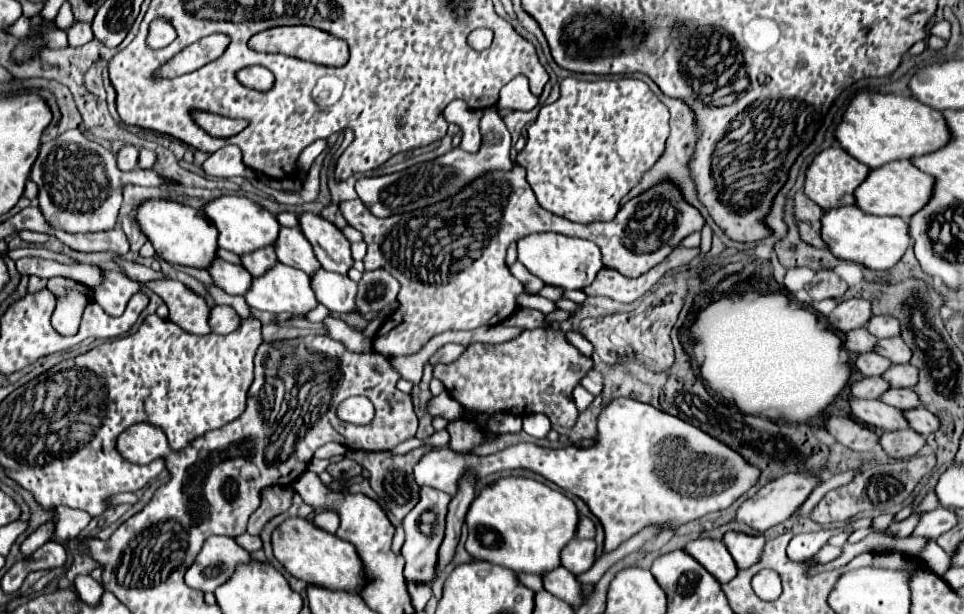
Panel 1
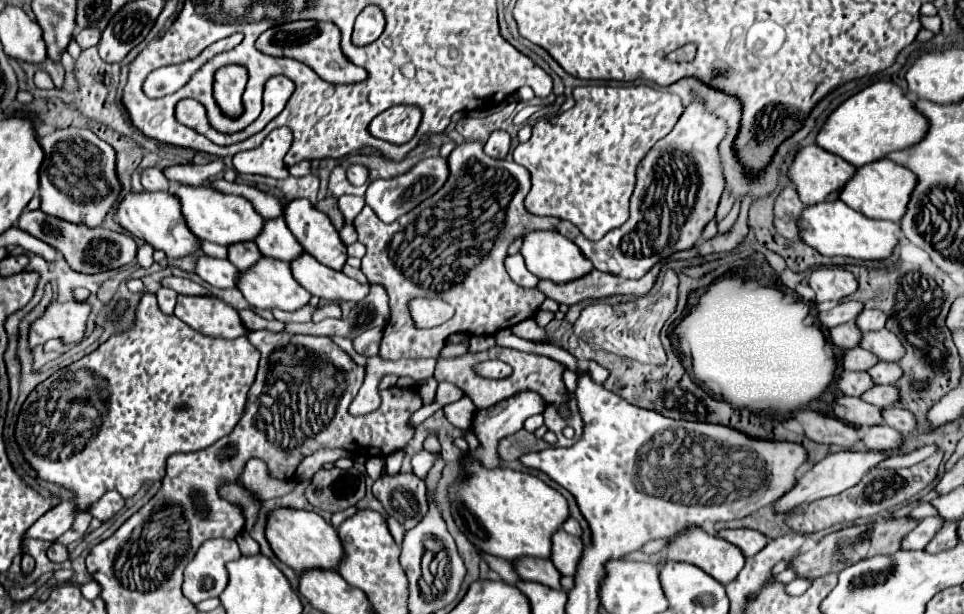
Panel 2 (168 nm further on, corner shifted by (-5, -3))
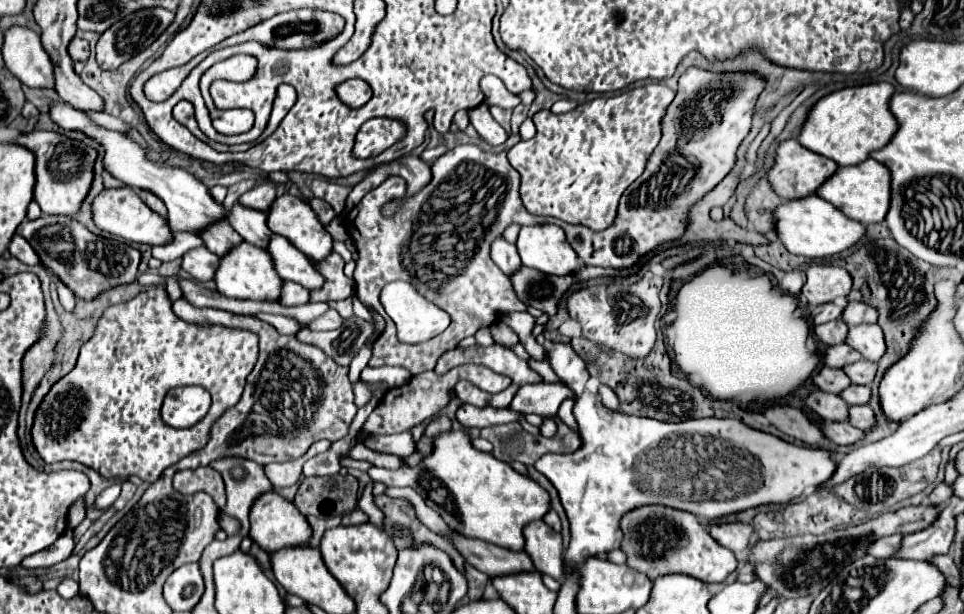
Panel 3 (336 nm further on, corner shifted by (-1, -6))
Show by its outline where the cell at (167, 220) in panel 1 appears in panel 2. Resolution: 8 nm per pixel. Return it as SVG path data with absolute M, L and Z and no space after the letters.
M127 192L117 204L113 220L129 234L145 240L155 250L163 250L171 258L183 258L199 250L199 238L187 228L181 214L181 204L171 192Z

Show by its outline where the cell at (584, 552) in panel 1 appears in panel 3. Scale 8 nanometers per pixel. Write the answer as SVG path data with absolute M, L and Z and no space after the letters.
M533 521L525 527L525 551L531 555L539 573L551 575L557 581L563 581L563 539L561 533L553 531L543 521Z

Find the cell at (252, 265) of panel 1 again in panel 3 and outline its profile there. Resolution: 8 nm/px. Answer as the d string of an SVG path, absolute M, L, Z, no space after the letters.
M221 223L221 227L213 227L213 231L205 231L205 235L201 235L205 247L223 257L225 253L229 253L229 249L233 249L235 245L239 245L243 239L241 235L237 235L237 231L233 231L233 227L229 223Z

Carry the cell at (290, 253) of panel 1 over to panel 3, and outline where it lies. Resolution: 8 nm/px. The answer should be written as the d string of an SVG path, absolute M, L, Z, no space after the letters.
M239 203L233 205L229 213L231 227L251 245L267 249L271 239L271 229L267 227L267 215L261 211L249 211L249 207L241 207Z

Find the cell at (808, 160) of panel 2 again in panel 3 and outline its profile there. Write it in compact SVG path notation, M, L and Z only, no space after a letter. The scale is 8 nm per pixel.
M787 139L781 141L775 153L775 165L769 169L767 179L773 187L773 191L781 197L781 199L803 199L803 197L811 197L817 193L817 189L821 187L821 183L825 183L829 177L833 177L833 173L837 171L837 163L821 157L809 149L805 149L799 141L795 139Z

